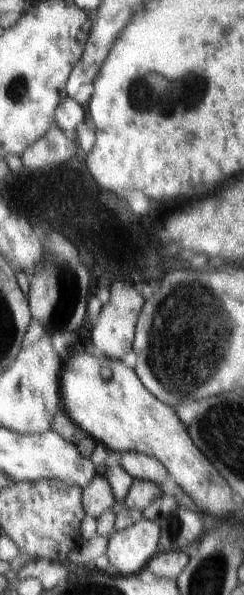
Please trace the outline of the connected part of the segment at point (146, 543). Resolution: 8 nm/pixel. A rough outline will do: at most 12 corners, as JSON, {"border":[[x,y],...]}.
{"border":[[145,518],[108,538],[118,575],[138,575],[161,551]]}

